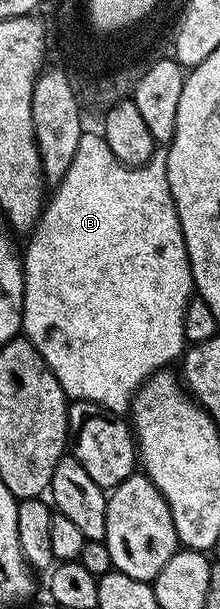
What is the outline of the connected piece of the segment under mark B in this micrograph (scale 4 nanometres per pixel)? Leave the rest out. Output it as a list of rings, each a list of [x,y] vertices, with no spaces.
[[[82,132],[79,139],[79,151],[75,151],[75,159],[71,159],[71,167],[61,181],[56,182],[54,191],[48,198],[43,210],[43,226],[45,225],[45,309],[33,310],[26,307],[23,311],[24,336],[43,355],[47,367],[59,379],[66,398],[73,401],[93,401],[114,415],[125,415],[130,412],[133,397],[151,374],[172,366],[184,354],[187,348],[183,331],[183,315],[194,296],[193,272],[187,255],[187,247],[183,239],[183,231],[179,223],[177,208],[171,195],[171,187],[167,179],[167,152],[164,148],[154,148],[153,158],[145,165],[125,165],[107,147],[104,136],[100,132]]]

